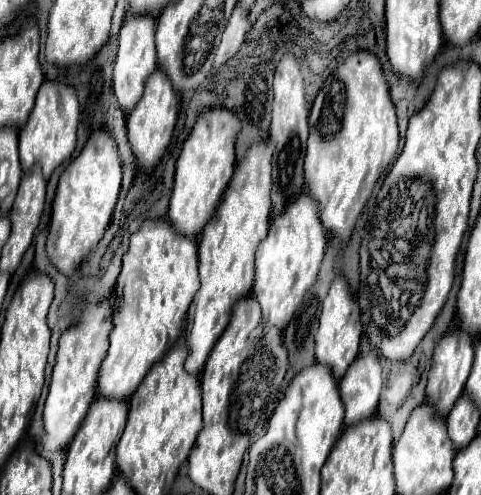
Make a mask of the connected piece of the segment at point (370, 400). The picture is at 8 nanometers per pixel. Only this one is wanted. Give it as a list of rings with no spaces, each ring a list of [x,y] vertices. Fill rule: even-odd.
[[[373,354],[359,356],[353,362],[353,368],[345,374],[345,380],[339,382],[341,400],[345,404],[345,424],[357,424],[375,414],[379,404],[383,378],[379,358]]]

